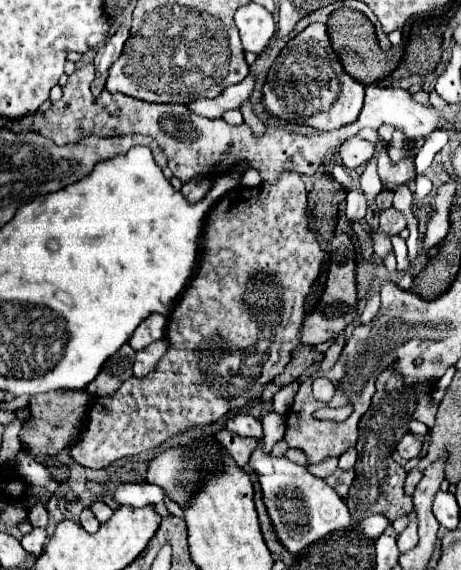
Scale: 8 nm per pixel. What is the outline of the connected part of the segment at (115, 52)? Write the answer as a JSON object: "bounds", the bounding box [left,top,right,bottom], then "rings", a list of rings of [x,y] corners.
{"bounds":[92,27,128,97],"rings":[[[118,27],[114,31],[114,35],[110,35],[108,41],[104,41],[104,45],[100,45],[100,49],[96,51],[96,57],[94,57],[96,77],[92,81],[92,95],[94,97],[100,97],[100,93],[104,89],[104,81],[108,77],[108,69],[120,57],[126,39],[128,39],[128,27]]]}

